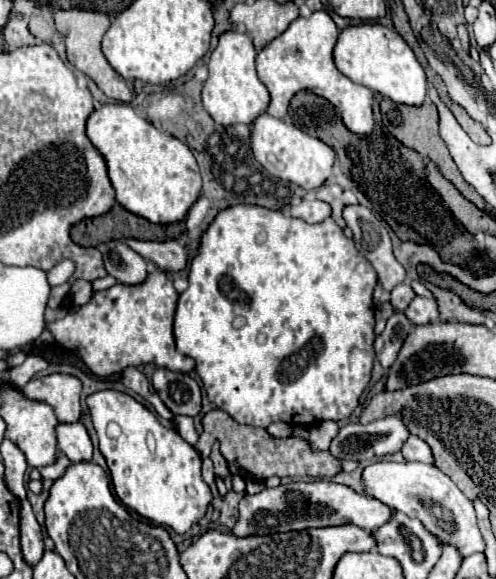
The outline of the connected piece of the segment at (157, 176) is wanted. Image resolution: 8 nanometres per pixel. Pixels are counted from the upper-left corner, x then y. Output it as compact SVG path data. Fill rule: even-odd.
M109 103L95 109L87 121L87 137L105 157L109 179L117 191L117 203L129 209L129 213L137 213L147 221L167 225L167 223L183 221L191 205L201 197L201 175L189 147L177 137L169 137L163 131L155 129L147 119L139 117L131 105Z

